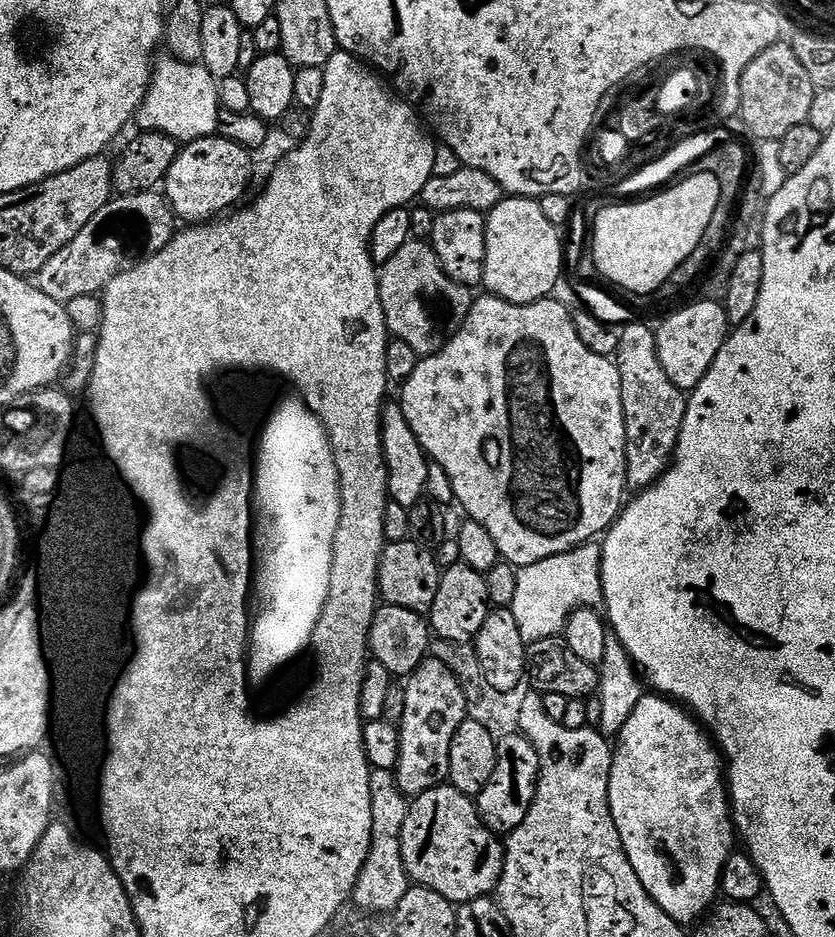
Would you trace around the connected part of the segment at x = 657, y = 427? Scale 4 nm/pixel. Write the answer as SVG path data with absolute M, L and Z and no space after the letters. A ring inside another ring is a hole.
M634 322L625 323L614 360L622 378L622 402L628 430L628 479L635 483L637 480L640 486L647 486L668 467L670 457L676 451L676 434L686 414L687 397L666 378L666 370L662 370L662 362L658 362L656 334L651 327Z

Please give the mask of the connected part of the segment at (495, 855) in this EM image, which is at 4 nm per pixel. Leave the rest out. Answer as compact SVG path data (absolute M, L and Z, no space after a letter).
M464 796L444 800L432 816L432 833L424 848L416 844L416 828L408 822L403 831L407 874L417 885L433 888L447 900L467 902L493 893L503 870L505 845L485 828L473 801Z

